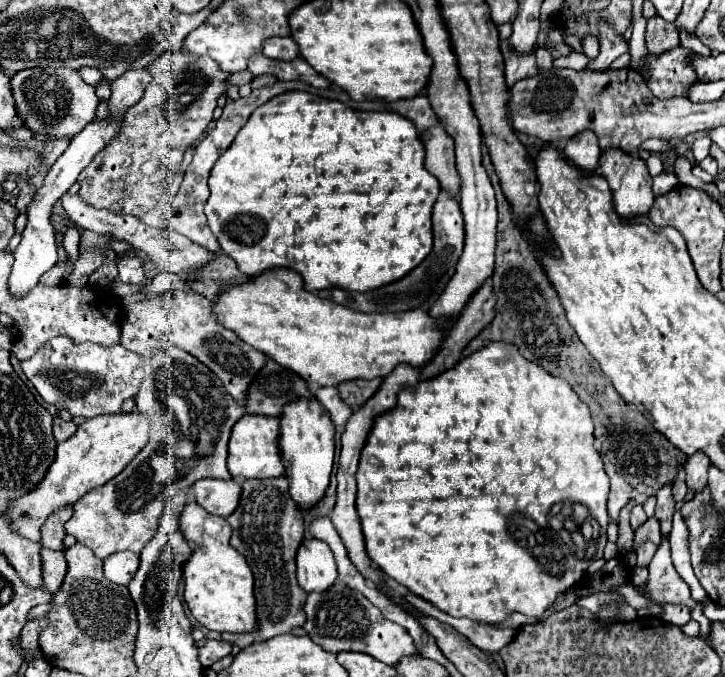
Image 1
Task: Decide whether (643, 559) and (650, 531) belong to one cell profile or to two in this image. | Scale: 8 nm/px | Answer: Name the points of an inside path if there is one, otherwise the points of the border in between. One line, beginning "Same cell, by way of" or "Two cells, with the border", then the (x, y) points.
Two cells, with the border (636, 552), (637, 548), (639, 548), (639, 546), (642, 546), (642, 543), (645, 542), (652, 542), (658, 546)

